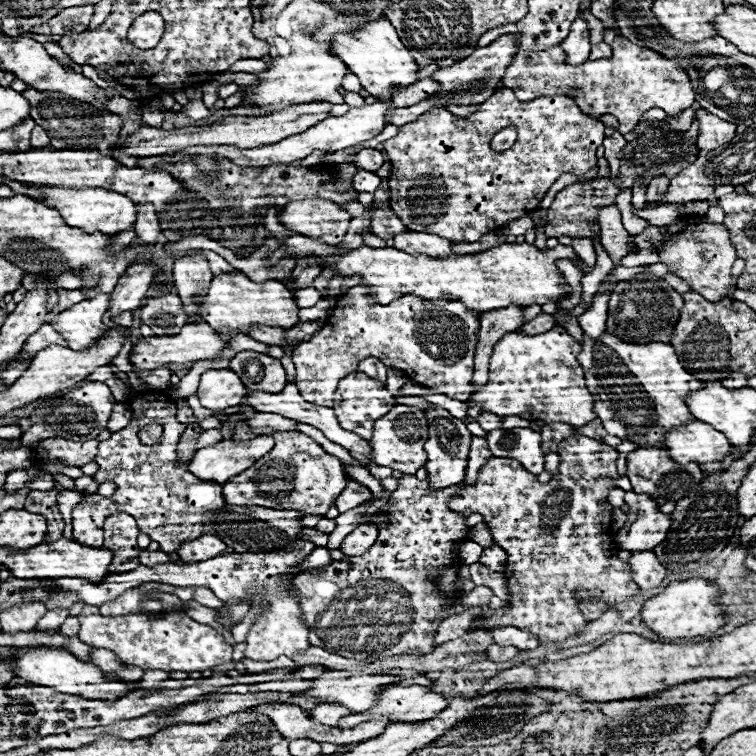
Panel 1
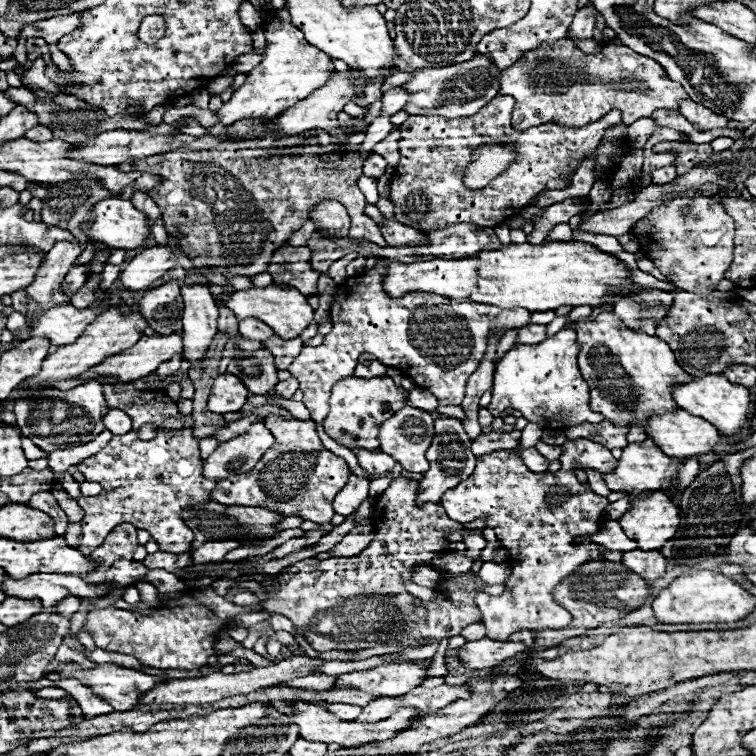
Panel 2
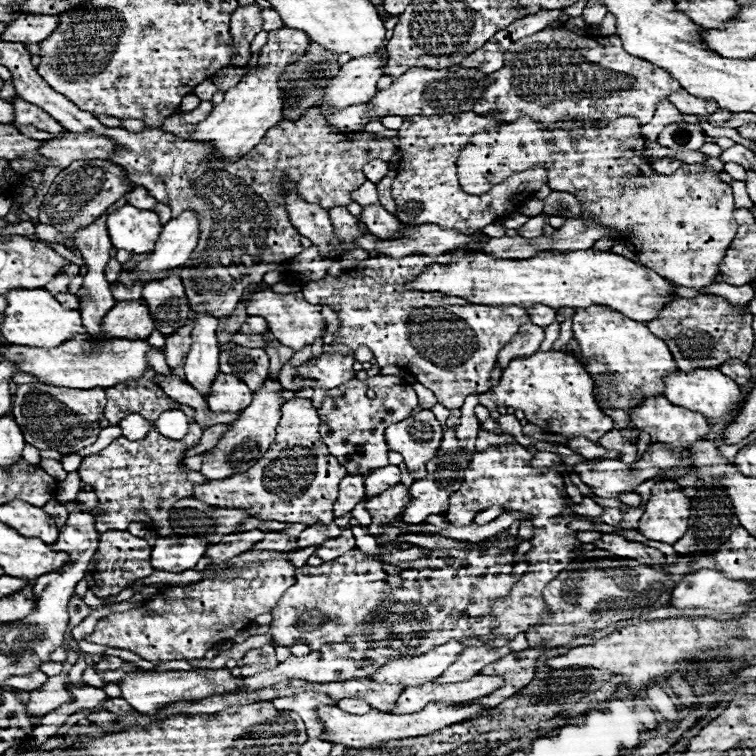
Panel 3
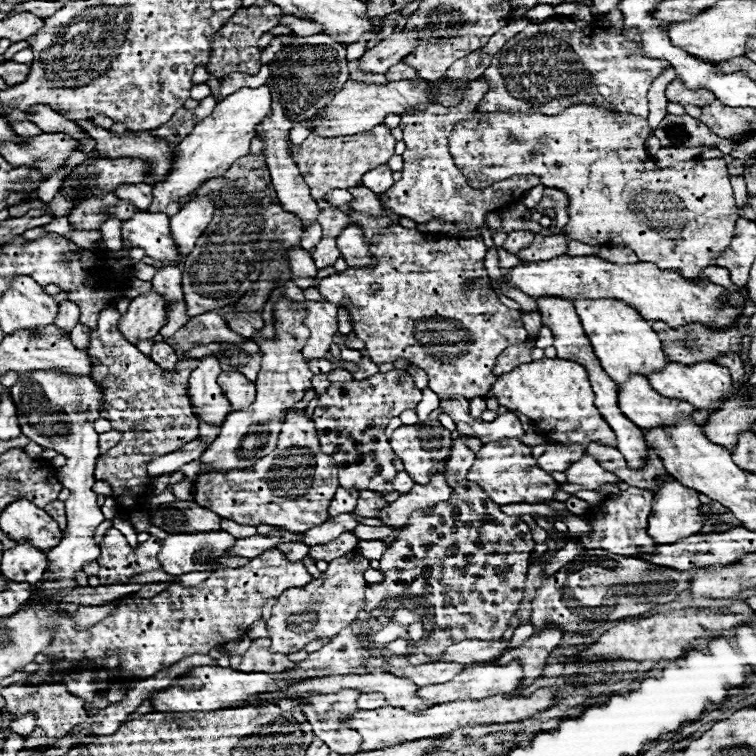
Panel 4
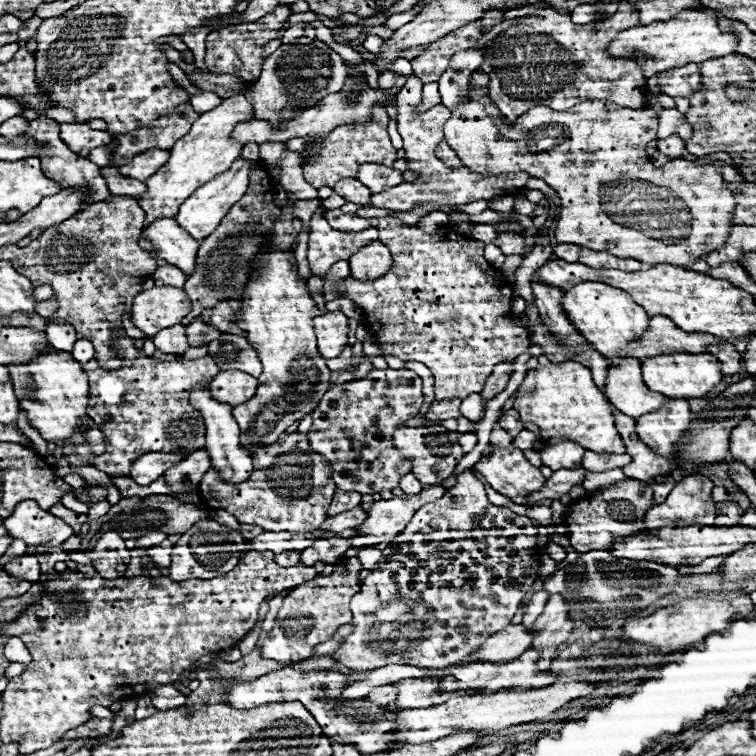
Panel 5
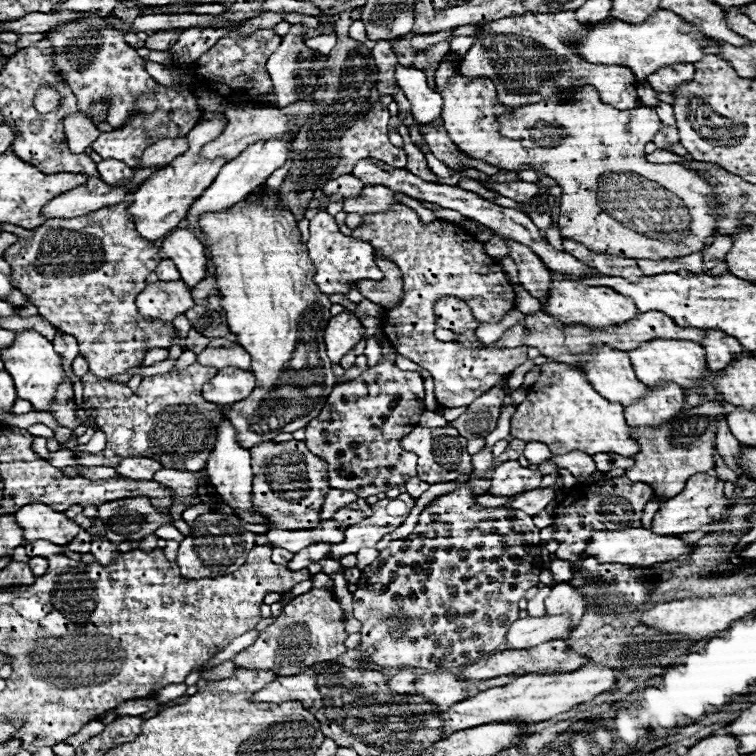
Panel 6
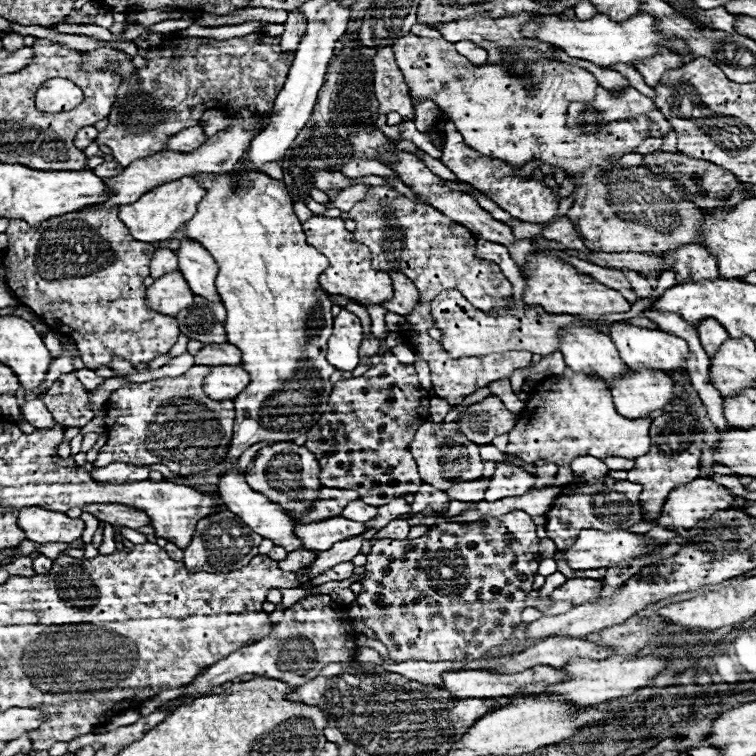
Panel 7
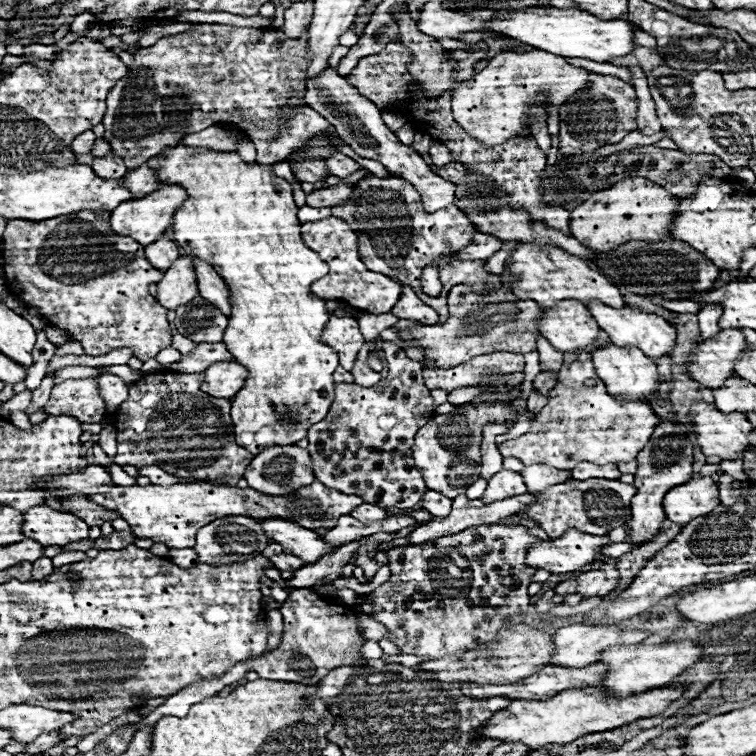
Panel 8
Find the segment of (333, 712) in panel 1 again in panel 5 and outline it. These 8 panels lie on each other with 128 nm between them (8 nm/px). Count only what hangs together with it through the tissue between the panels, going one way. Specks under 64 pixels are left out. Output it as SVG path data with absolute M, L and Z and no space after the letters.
M378 686L374 688L368 696L366 696L368 702L376 704L376 706L394 706L394 700L396 700L396 690L392 686Z

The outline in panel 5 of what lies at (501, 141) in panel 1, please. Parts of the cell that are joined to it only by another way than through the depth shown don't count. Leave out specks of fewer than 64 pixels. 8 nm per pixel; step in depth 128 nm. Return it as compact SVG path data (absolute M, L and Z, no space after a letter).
M538 10L528 16L522 24L510 26L500 32L488 46L484 54L484 64L480 72L490 76L490 100L498 106L498 110L512 122L528 108L548 106L552 110L568 110L582 100L610 100L622 108L640 110L646 106L646 78L644 70L634 58L614 58L608 54L608 44L614 38L614 30L606 30L600 24L584 24L578 26L570 20L566 10Z

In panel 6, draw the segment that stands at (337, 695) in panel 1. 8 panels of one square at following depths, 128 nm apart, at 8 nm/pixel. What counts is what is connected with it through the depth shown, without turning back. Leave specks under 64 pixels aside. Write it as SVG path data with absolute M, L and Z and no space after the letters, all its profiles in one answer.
M568 616L518 618L506 634L506 644L508 650L526 650L556 638L568 638Z

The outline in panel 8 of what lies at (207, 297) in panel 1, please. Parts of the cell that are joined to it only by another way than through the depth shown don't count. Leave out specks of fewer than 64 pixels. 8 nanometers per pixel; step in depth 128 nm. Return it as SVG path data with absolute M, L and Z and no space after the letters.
M330 316L330 322L324 330L324 342L336 350L340 366L344 366L346 370L352 370L356 354L364 344L364 338L358 330L356 318Z

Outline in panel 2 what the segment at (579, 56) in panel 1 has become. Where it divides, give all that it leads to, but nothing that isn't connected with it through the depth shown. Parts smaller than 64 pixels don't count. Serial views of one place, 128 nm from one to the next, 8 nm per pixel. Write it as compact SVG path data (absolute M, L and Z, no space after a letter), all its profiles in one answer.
M594 6L580 8L580 10L576 12L576 18L572 20L572 26L570 26L570 38L572 38L572 40L590 40L590 38L592 38L594 24L596 24L596 18L594 18Z

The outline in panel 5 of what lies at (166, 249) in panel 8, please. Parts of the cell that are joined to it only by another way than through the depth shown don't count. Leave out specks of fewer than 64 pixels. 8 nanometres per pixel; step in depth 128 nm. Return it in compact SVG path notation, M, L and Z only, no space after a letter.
M166 264L166 266L158 266L156 272L152 274L156 286L174 286L174 288L182 288L184 282L186 282L186 274L172 266L172 264Z

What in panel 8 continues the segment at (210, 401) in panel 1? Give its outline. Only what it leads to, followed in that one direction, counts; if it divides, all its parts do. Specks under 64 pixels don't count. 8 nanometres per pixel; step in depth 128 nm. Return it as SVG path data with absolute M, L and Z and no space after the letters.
M216 362L216 366L210 366L204 374L206 378L200 390L214 398L234 398L248 378L248 370L238 362Z

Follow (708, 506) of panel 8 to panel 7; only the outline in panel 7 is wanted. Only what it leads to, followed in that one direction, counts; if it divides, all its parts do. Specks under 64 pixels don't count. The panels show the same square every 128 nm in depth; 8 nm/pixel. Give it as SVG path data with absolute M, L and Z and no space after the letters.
M696 478L676 490L670 492L660 518L656 520L658 526L664 528L694 528L700 520L708 520L718 510L734 508L736 498L730 494L728 488L716 484L710 478Z

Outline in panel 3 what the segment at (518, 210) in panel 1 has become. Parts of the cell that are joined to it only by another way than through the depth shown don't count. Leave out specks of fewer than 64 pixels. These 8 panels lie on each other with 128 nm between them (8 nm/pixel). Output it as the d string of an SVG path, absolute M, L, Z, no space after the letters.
M464 112L464 114L448 114L448 116L406 116L404 124L398 130L398 138L400 138L400 154L402 160L398 162L398 170L396 170L396 178L392 184L392 196L396 202L396 216L400 222L410 224L410 226L418 226L418 224L438 224L444 228L456 228L456 230L464 230L464 232L476 232L482 230L484 226L498 222L502 218L506 218L508 214L512 214L524 200L532 198L534 192L538 192L546 182L548 182L548 170L542 166L534 166L528 168L524 172L516 172L512 176L508 176L508 180L496 184L490 192L486 194L466 194L460 184L458 184L458 176L456 176L456 160L460 150L468 144L468 138L472 138L472 134L476 134L478 130L492 130L496 126L502 124L502 120L494 118L496 112L488 112L488 114L476 114L476 112Z

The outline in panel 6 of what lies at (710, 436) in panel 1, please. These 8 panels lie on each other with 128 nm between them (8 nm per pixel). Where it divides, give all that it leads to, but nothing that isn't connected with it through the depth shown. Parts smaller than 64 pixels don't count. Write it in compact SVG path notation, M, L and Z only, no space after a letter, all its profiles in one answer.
M608 346L596 348L592 358L576 366L586 372L590 384L610 402L632 406L646 394L646 386L636 378L626 352L610 350Z

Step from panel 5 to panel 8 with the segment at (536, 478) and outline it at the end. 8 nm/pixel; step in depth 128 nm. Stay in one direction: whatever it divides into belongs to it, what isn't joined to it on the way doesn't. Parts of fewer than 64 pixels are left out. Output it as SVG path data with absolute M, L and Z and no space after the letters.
M502 470L498 474L494 474L488 482L488 488L482 496L482 502L492 504L496 500L504 500L504 498L512 498L512 496L520 496L526 494L526 486L524 486L524 478L518 472L512 470Z

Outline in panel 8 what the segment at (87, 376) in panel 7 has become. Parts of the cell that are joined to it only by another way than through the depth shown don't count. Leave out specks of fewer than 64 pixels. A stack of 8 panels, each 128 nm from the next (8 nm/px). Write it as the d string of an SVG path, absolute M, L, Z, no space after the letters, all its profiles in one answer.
M100 374L96 380L98 380L100 396L104 396L104 402L108 402L108 412L114 412L118 402L124 402L124 398L128 396L126 392L128 392L130 384L122 382L114 374Z

